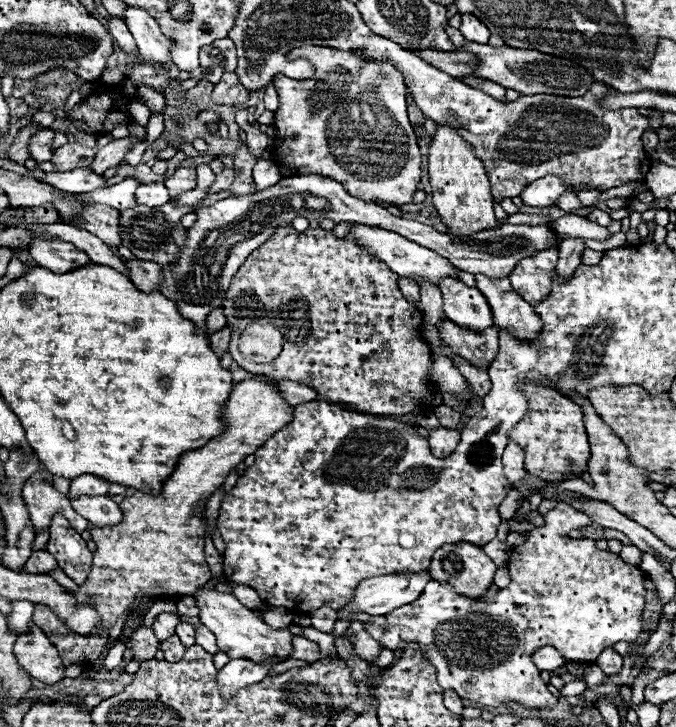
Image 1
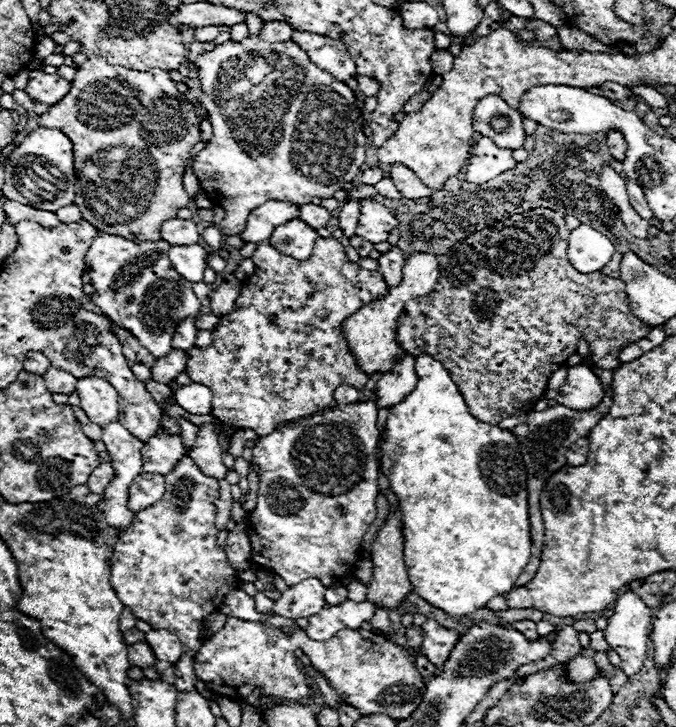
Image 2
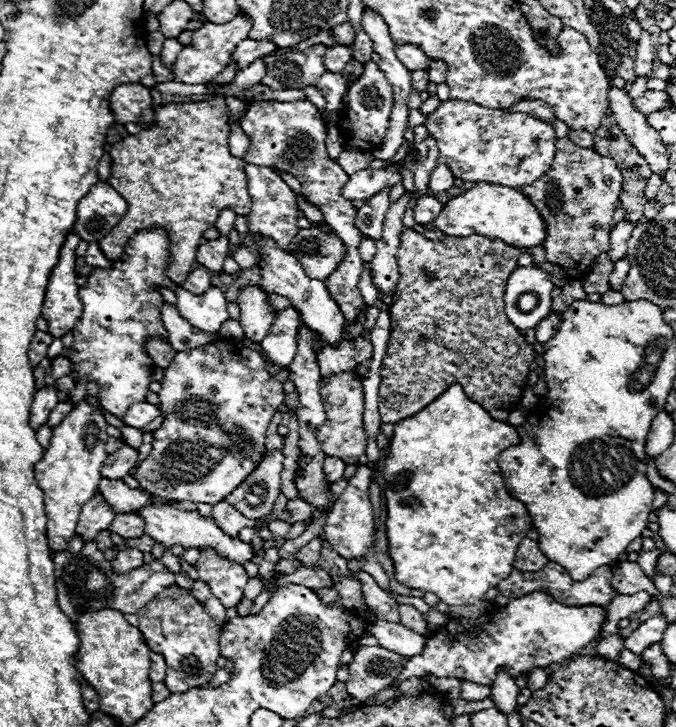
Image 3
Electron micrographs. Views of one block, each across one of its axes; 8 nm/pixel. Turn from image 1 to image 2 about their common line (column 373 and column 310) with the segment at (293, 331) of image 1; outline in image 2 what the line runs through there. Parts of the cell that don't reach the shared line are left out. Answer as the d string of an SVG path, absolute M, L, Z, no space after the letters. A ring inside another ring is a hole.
M318 238L316 244L314 244L314 252L308 260L296 260L292 256L284 256L280 254L274 246L270 244L260 244L254 254L252 254L252 260L256 264L256 272L242 282L240 286L240 296L236 298L236 306L230 314L224 314L220 316L220 322L216 324L216 328L212 330L212 344L208 348L190 348L188 350L188 366L186 366L186 372L190 376L190 380L198 382L198 384L206 384L212 392L214 392L214 400L212 400L212 414L222 420L222 422L228 422L228 424L234 424L236 428L252 428L256 430L258 436L268 436L272 430L276 430L278 426L276 424L286 424L290 420L296 420L296 418L304 418L304 416L310 416L310 414L318 414L318 412L324 412L326 408L334 406L334 390L342 384L348 384L348 386L354 386L358 390L362 390L368 382L368 376L362 372L362 368L356 364L356 358L352 356L352 352L348 350L348 344L344 340L344 334L342 334L342 322L354 314L358 308L362 308L364 304L372 302L372 300L378 300L382 296L388 294L390 286L386 284L384 276L378 272L378 270L364 270L360 268L356 262L350 262L346 258L346 250L344 246L336 240L336 238Z

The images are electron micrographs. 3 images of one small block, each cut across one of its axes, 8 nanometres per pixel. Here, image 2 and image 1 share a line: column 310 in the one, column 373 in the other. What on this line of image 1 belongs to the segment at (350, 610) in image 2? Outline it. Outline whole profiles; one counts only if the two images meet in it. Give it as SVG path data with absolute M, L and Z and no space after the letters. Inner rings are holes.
M558 504L546 516L546 526L534 528L522 546L516 546L508 560L510 584L496 596L470 600L458 596L442 584L430 580L426 590L414 604L396 608L384 616L372 616L364 622L364 630L388 650L400 650L402 642L416 642L422 656L438 670L438 682L444 690L454 690L460 698L466 698L482 708L496 708L506 702L520 702L528 708L552 708L558 698L547 689L547 683L540 678L532 654L542 646L554 646L566 656L580 656L584 662L594 662L602 650L616 642L630 642L642 632L642 606L644 606L644 574L640 568L624 562L618 554L598 550L594 540L574 540L567 534L585 527L588 516L580 514L572 506Z

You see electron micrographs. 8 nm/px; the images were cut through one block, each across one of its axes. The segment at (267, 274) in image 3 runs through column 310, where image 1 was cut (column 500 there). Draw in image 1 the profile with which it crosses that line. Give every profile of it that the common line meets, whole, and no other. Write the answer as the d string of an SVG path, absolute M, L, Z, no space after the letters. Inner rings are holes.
M476 274L476 288L486 296L494 326L500 330L510 330L510 336L526 342L534 342L542 330L542 320L534 312L530 304L518 296L508 278L488 278L482 274Z

